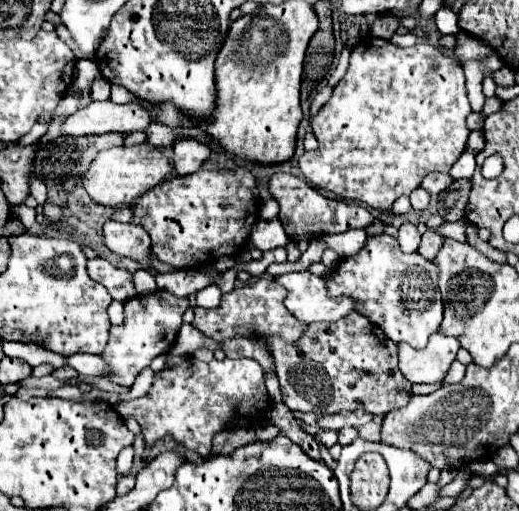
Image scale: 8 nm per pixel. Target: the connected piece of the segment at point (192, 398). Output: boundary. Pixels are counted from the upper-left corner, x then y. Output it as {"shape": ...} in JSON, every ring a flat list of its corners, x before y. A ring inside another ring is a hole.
{"shape":[[187,357,181,365,155,373,155,381,145,397,127,403,119,401,115,409,121,417,135,417,141,425,147,441,145,457,153,443,165,435,171,435,185,449,197,451,201,457,209,457,215,433,228,427,257,426,265,423,269,409,269,393,265,389,263,367,255,359,233,361,225,357,223,361,213,359,211,363,203,363,195,357],[260,411,261,420,257,420]]}

